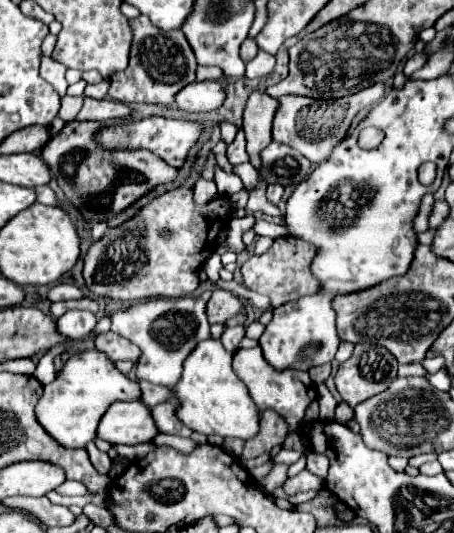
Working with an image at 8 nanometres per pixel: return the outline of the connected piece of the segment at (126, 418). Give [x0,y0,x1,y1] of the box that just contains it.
[98,400,160,444]

